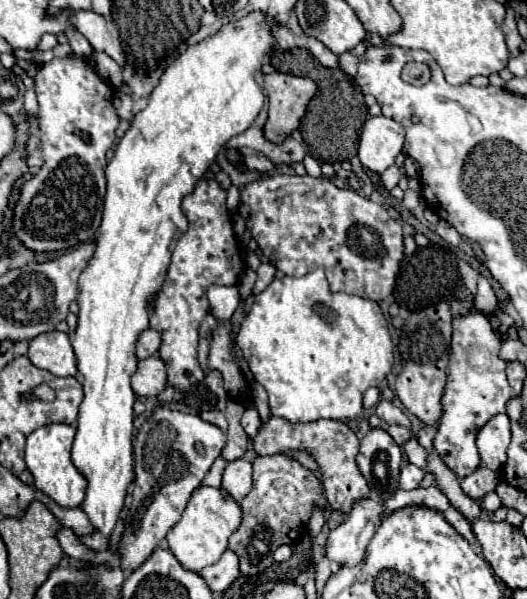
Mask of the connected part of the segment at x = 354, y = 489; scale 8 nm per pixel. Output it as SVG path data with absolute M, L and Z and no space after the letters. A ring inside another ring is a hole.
M272 416L270 422L262 426L254 438L254 450L260 456L278 454L288 448L310 450L322 470L322 484L324 484L330 506L342 512L350 512L350 506L354 500L370 496L370 488L354 460L358 454L358 446L360 446L360 440L356 438L356 434L340 420L316 420L316 422L306 422L306 424L292 424L284 418ZM338 494L342 494L342 500L338 500Z

